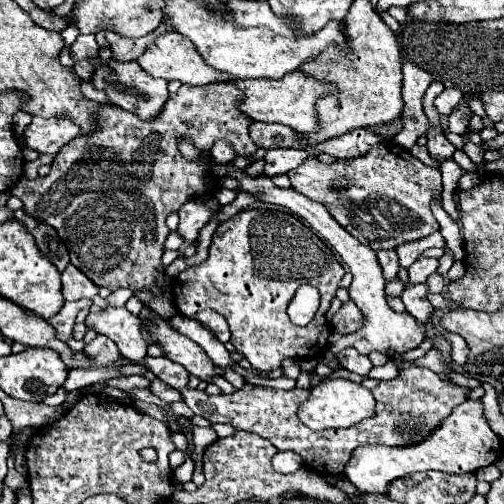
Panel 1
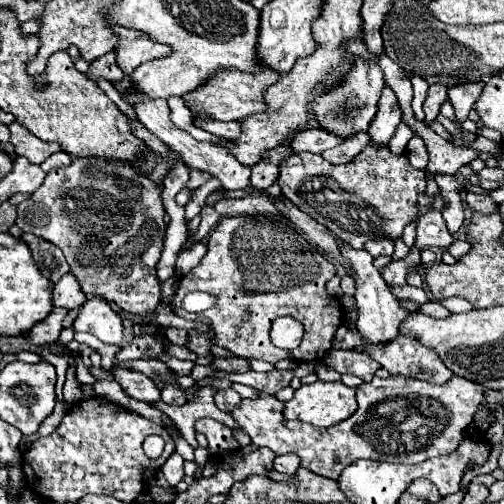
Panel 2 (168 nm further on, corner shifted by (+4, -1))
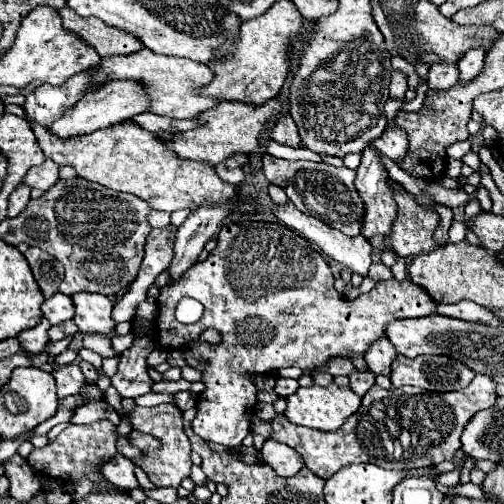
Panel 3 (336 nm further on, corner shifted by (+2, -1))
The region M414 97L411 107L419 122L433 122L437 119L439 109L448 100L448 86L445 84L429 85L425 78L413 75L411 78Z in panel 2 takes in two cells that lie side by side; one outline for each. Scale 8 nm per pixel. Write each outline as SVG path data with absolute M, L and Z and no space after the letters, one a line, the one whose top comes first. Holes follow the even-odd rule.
M413 75L413 78L411 78L412 88L414 97L411 102L411 107L413 110L413 113L415 114L415 118L419 120L419 122L425 121L425 113L423 112L423 102L425 102L425 98L427 98L427 92L429 90L429 84L425 80L425 78L421 78L420 76Z
M445 84L430 85L426 96L422 108L425 113L425 122L430 123L437 119L439 109L448 100L448 86Z

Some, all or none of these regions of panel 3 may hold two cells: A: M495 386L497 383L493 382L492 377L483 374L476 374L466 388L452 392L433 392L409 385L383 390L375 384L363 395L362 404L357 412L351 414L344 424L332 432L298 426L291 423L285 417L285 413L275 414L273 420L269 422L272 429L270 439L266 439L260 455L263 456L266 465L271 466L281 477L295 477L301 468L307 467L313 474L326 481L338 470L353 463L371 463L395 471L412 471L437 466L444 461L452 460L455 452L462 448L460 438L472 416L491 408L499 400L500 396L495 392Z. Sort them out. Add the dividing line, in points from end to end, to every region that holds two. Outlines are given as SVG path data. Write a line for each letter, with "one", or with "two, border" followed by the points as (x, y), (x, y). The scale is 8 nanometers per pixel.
A: two, border (270, 439), (286, 443), (290, 446), (300, 456), (304, 466)

